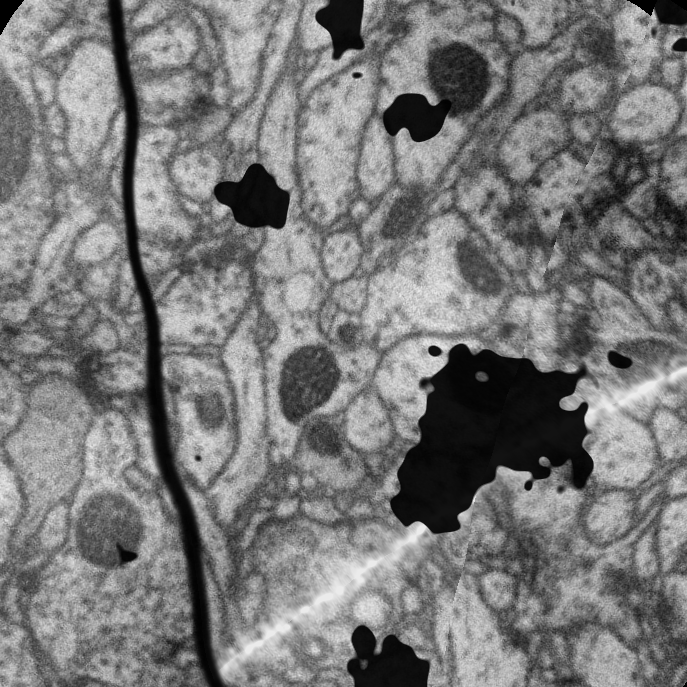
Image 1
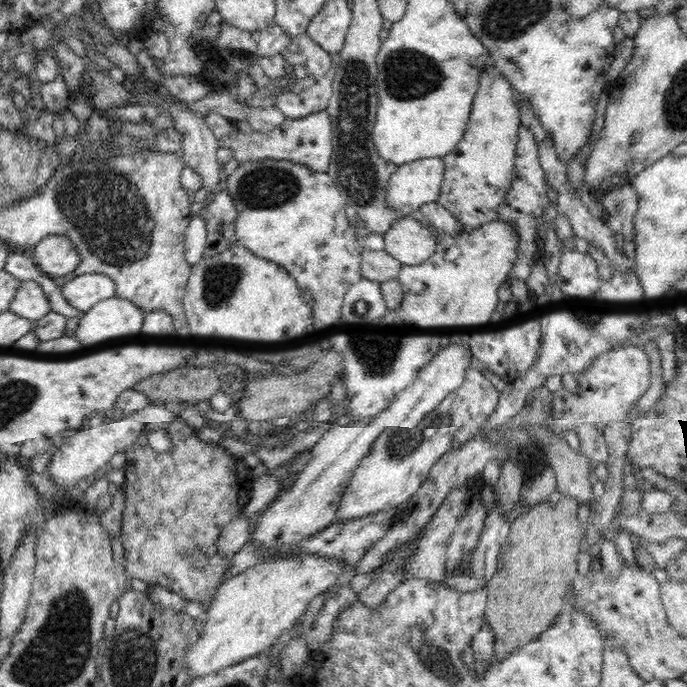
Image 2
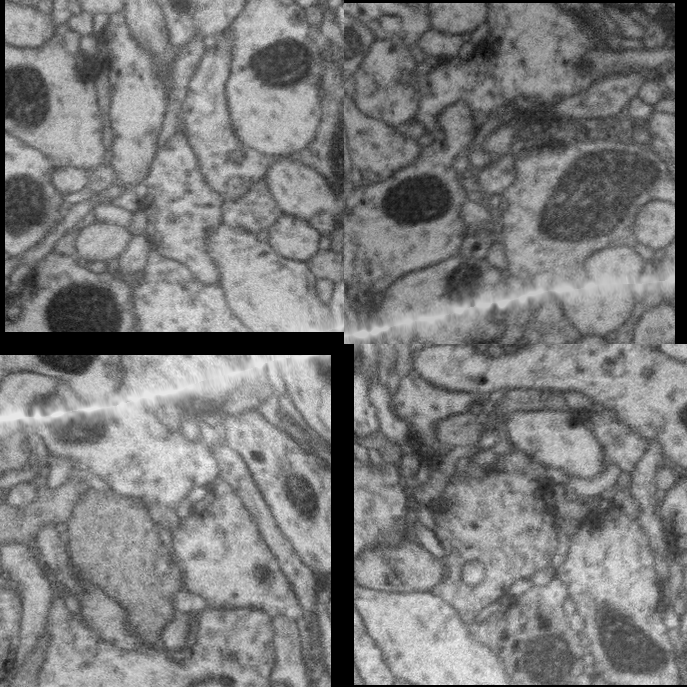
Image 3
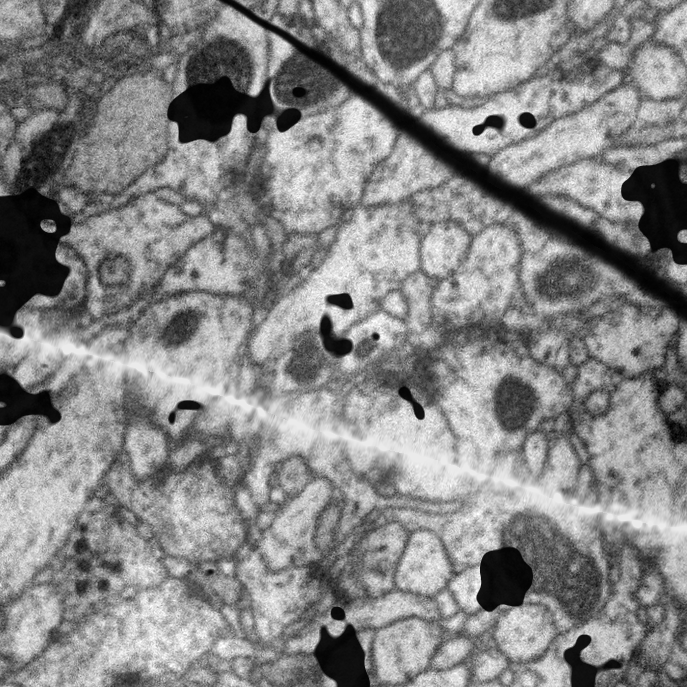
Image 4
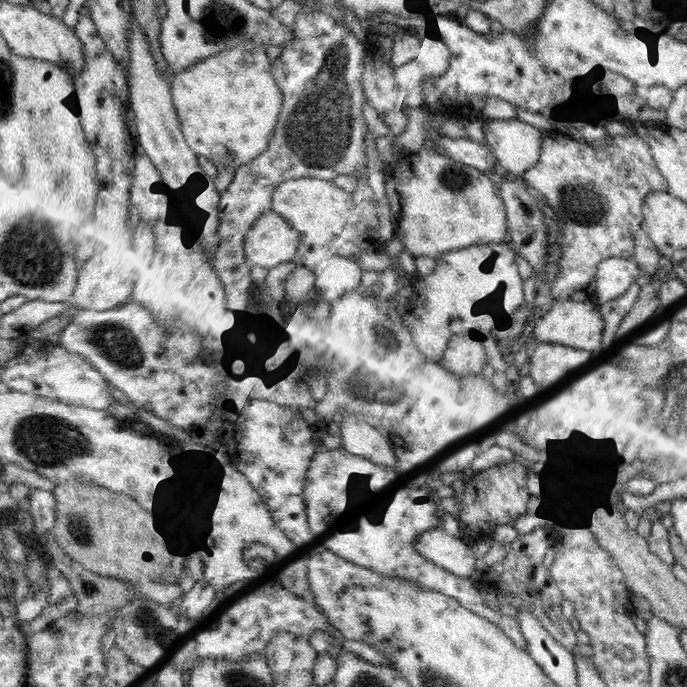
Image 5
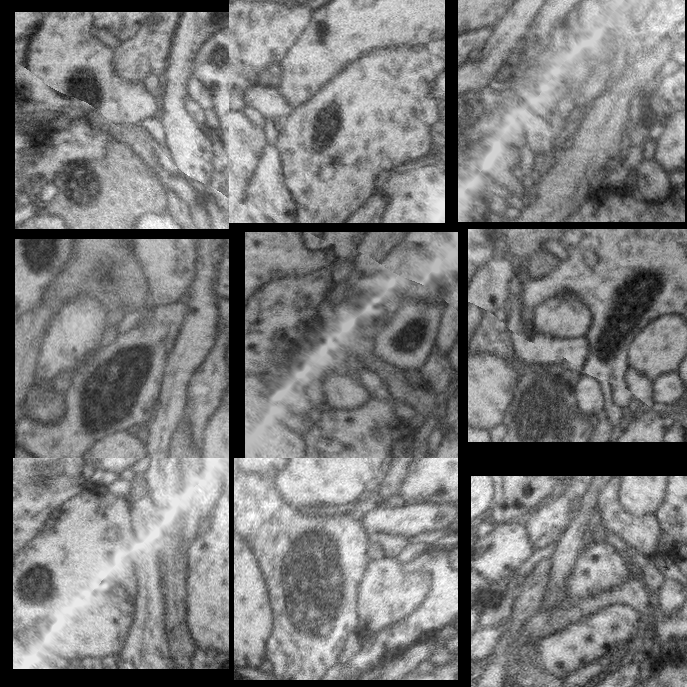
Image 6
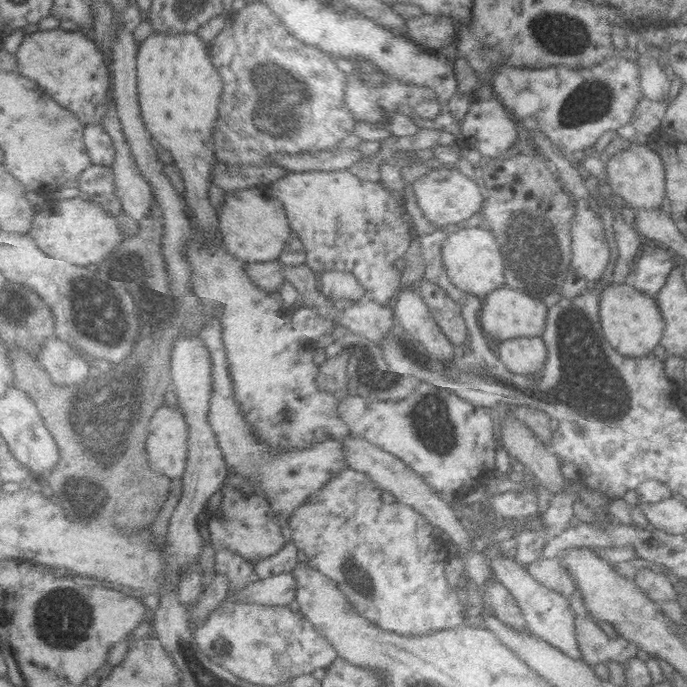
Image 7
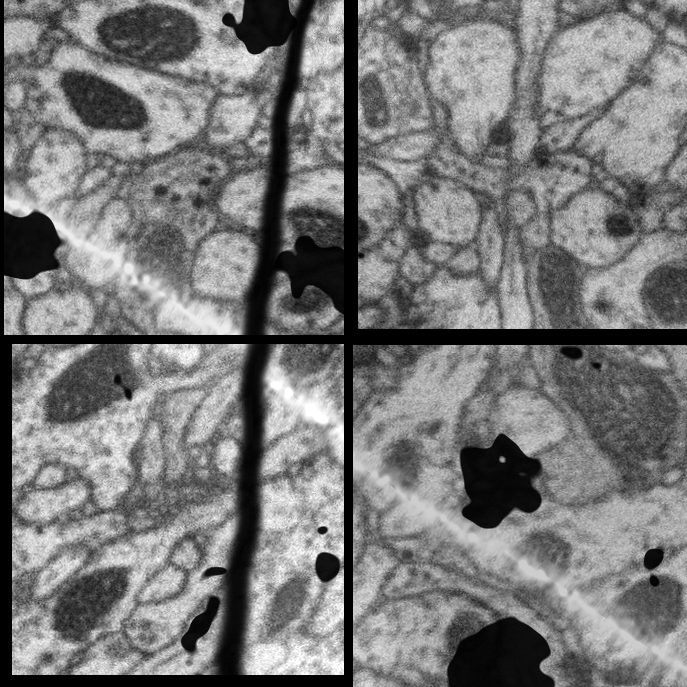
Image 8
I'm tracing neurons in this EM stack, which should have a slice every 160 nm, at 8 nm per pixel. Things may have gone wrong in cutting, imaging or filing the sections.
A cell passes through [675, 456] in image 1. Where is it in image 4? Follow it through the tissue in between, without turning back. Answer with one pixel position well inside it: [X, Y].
[471, 588]

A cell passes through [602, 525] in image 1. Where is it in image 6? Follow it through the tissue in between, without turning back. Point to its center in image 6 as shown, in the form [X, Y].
[659, 347]

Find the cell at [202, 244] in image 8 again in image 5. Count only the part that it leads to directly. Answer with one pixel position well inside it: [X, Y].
[475, 291]

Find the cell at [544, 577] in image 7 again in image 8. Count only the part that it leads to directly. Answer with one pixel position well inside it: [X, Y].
[168, 581]

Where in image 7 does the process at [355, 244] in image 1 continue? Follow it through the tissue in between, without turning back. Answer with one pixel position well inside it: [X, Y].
[256, 226]

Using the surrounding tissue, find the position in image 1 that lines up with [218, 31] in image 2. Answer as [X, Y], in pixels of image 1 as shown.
[649, 160]

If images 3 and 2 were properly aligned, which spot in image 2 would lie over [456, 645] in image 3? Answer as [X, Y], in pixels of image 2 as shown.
[214, 628]

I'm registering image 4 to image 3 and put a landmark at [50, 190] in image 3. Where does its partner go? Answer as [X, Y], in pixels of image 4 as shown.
[429, 56]

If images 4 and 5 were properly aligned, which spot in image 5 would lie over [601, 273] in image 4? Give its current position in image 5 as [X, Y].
[327, 98]

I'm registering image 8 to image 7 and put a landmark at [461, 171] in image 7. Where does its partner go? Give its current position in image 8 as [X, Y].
[250, 176]

